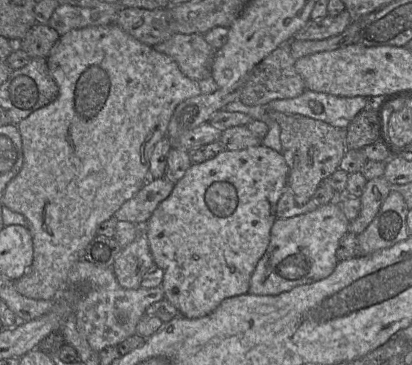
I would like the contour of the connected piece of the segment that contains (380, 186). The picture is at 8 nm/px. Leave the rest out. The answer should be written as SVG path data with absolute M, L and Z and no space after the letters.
M384 176L367 181L362 196L359 216L350 223L349 232L363 233L379 212L382 204L392 190L392 185Z

